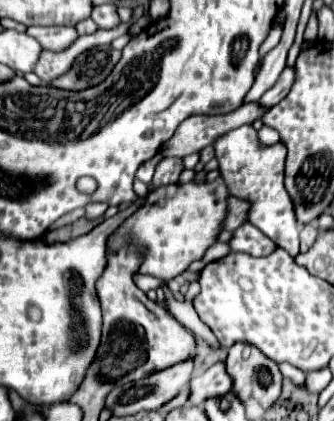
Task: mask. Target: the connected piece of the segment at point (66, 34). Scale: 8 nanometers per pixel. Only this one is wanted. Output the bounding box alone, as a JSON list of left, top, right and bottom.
[28,27,78,51]

